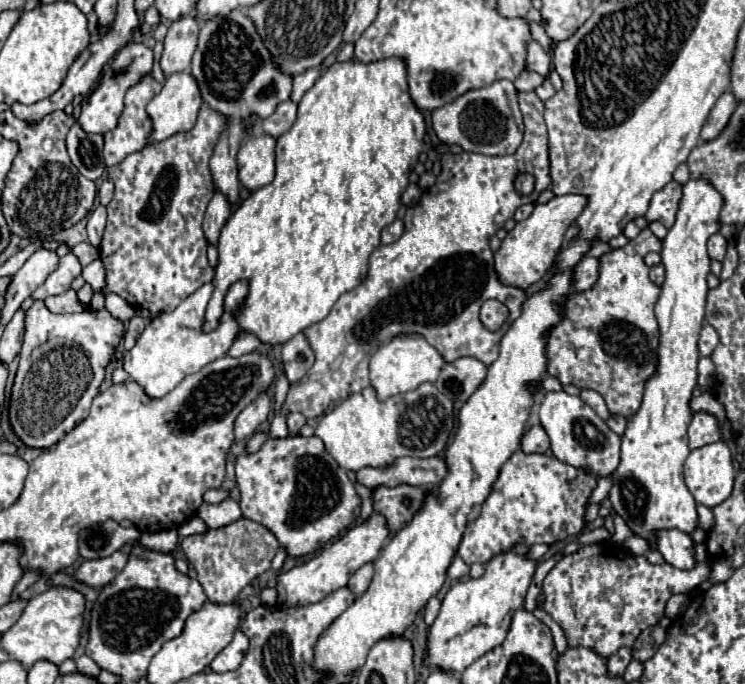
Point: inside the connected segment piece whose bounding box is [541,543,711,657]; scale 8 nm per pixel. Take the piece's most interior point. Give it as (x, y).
(603, 598)

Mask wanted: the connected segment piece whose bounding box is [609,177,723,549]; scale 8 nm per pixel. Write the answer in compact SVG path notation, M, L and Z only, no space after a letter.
M705 177L689 179L683 185L675 225L663 239L661 259L665 265L665 281L661 297L655 305L659 321L659 365L655 377L645 385L645 395L639 411L627 421L621 437L621 463L613 471L613 487L609 501L613 511L629 525L629 529L645 539L651 549L657 549L657 533L679 529L693 533L699 527L697 503L683 481L683 463L691 453L687 445L687 427L691 423L689 399L697 385L697 339L703 327L709 255L707 241L719 233L719 213L723 197Z

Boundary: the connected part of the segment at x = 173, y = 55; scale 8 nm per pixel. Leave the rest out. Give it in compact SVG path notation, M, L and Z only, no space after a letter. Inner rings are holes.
M191 15L171 23L161 57L161 69L165 77L189 71L191 55L197 49L197 35L199 35L199 23Z

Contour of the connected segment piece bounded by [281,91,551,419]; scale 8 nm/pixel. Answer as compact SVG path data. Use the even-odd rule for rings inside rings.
M533 91L519 93L519 107L525 121L525 137L519 149L513 155L505 157L487 157L469 151L463 151L459 155L445 153L441 157L441 175L437 177L437 183L423 193L419 205L407 209L407 215L403 219L405 233L401 235L401 239L393 245L377 247L369 257L367 279L357 289L343 293L321 323L315 323L303 331L309 339L311 349L315 351L315 363L297 383L291 385L281 407L285 415L303 413L307 419L317 419L333 403L343 401L349 395L369 387L369 355L373 355L379 345L391 341L397 335L423 335L447 363L453 363L461 357L475 357L489 367L499 357L499 341L509 325L519 317L525 291L499 283L493 269L493 251L489 249L489 237L495 235L505 225L505 221L513 217L517 207L521 207L523 203L533 203L541 191L551 187L543 101ZM519 171L527 171L535 177L535 189L529 197L519 197L513 189L513 179ZM487 299L497 299L509 307L509 319L495 333L485 329L479 319L479 309Z

